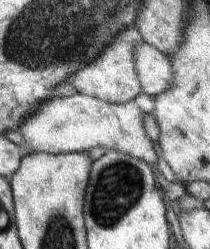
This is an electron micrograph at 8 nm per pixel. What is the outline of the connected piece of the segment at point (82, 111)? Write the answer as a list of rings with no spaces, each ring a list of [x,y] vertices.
[[[78,93],[71,97],[48,99],[25,120],[25,124],[21,125],[18,131],[25,140],[23,147],[33,150],[34,153],[87,153],[100,146],[106,151],[118,151],[133,156],[152,167],[153,176],[163,191],[164,198],[176,201],[180,197],[190,195],[185,185],[181,182],[169,182],[158,170],[158,157],[152,147],[154,141],[146,134],[144,117],[144,111],[136,105],[134,99],[116,104]]]

